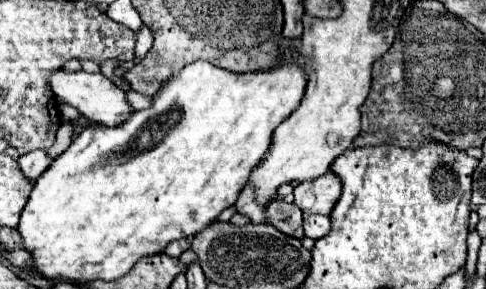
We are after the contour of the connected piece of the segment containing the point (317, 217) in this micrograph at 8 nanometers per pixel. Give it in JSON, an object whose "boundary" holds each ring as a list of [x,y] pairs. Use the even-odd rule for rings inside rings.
{"boundary":[[[309,214],[305,216],[305,236],[319,240],[321,236],[325,236],[331,230],[331,220],[329,216],[321,216],[321,214]]]}

